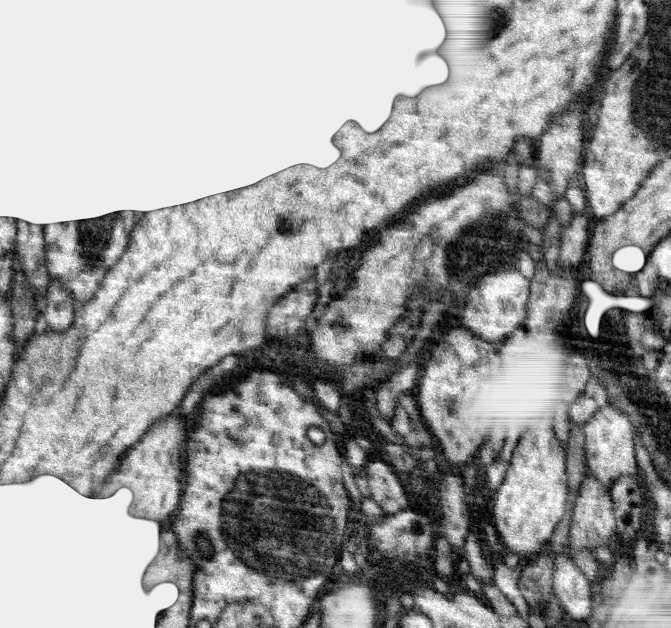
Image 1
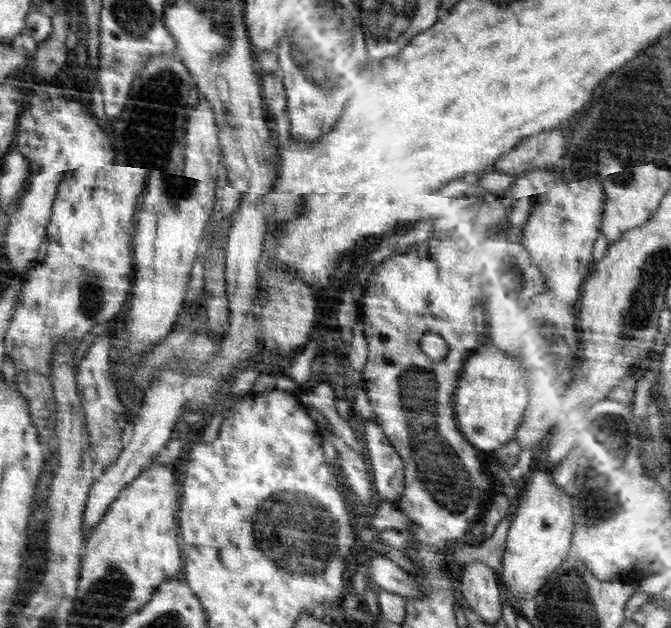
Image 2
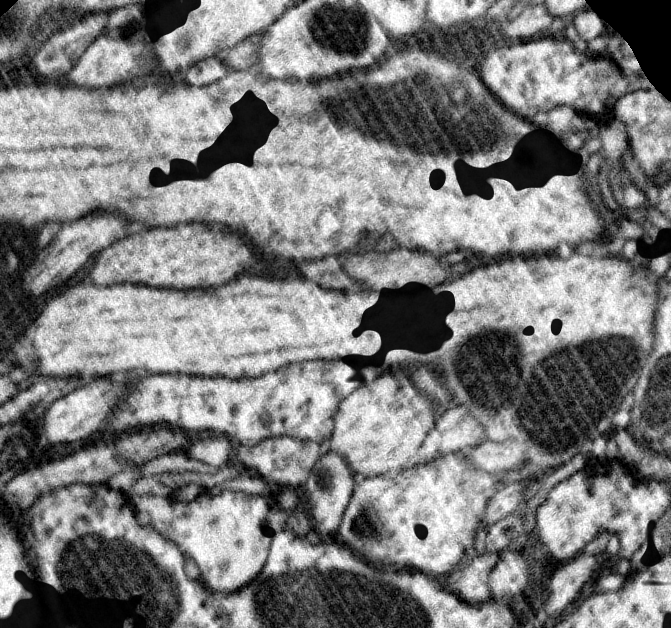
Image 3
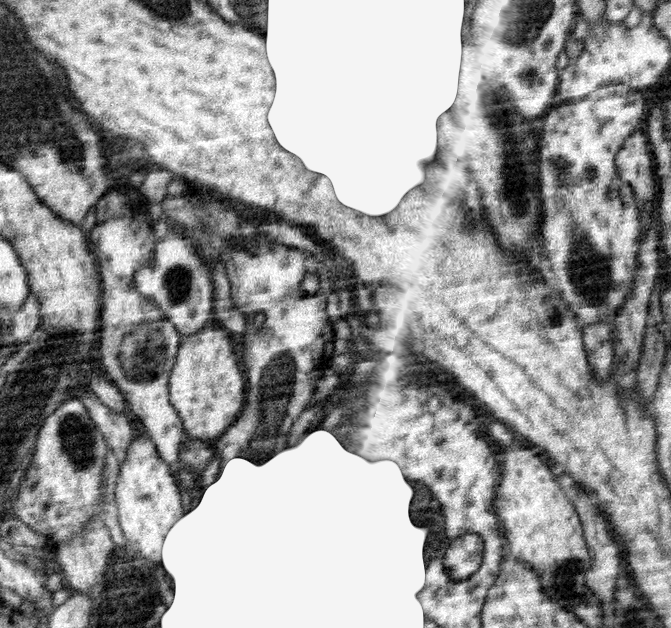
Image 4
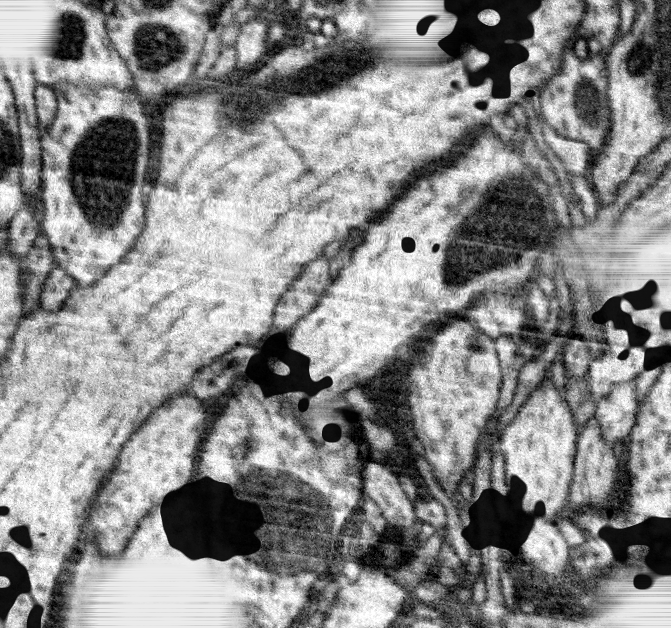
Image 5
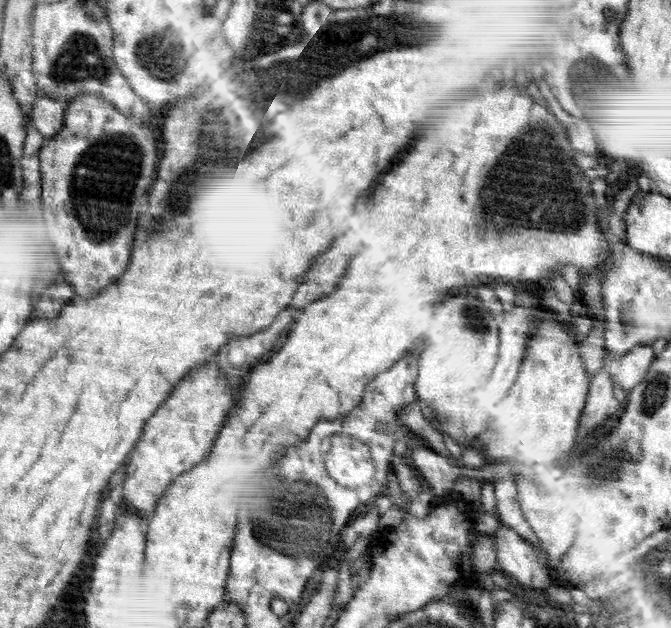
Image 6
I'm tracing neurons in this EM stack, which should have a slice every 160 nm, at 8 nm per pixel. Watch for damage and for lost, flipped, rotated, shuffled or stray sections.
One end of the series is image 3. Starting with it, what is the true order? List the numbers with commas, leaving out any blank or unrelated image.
3, 6, 5, 1, 4, 2

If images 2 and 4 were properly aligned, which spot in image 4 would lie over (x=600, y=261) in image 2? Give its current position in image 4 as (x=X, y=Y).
(x=86, y=261)

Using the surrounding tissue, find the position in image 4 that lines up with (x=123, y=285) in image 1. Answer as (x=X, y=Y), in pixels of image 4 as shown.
(x=544, y=292)

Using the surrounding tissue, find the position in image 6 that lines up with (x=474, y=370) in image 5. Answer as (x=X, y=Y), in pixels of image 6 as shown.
(x=473, y=350)

